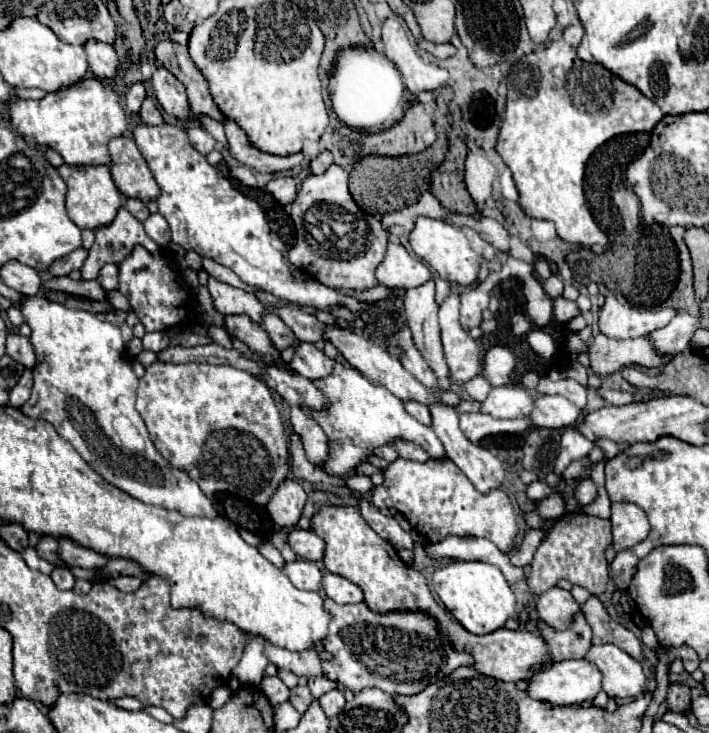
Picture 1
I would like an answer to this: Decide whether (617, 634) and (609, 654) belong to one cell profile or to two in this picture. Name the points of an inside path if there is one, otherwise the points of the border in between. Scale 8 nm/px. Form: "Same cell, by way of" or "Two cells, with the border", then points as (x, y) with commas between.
Two cells, with the border (592, 645), (612, 643), (617, 645), (619, 649), (626, 651), (633, 659), (641, 662)

